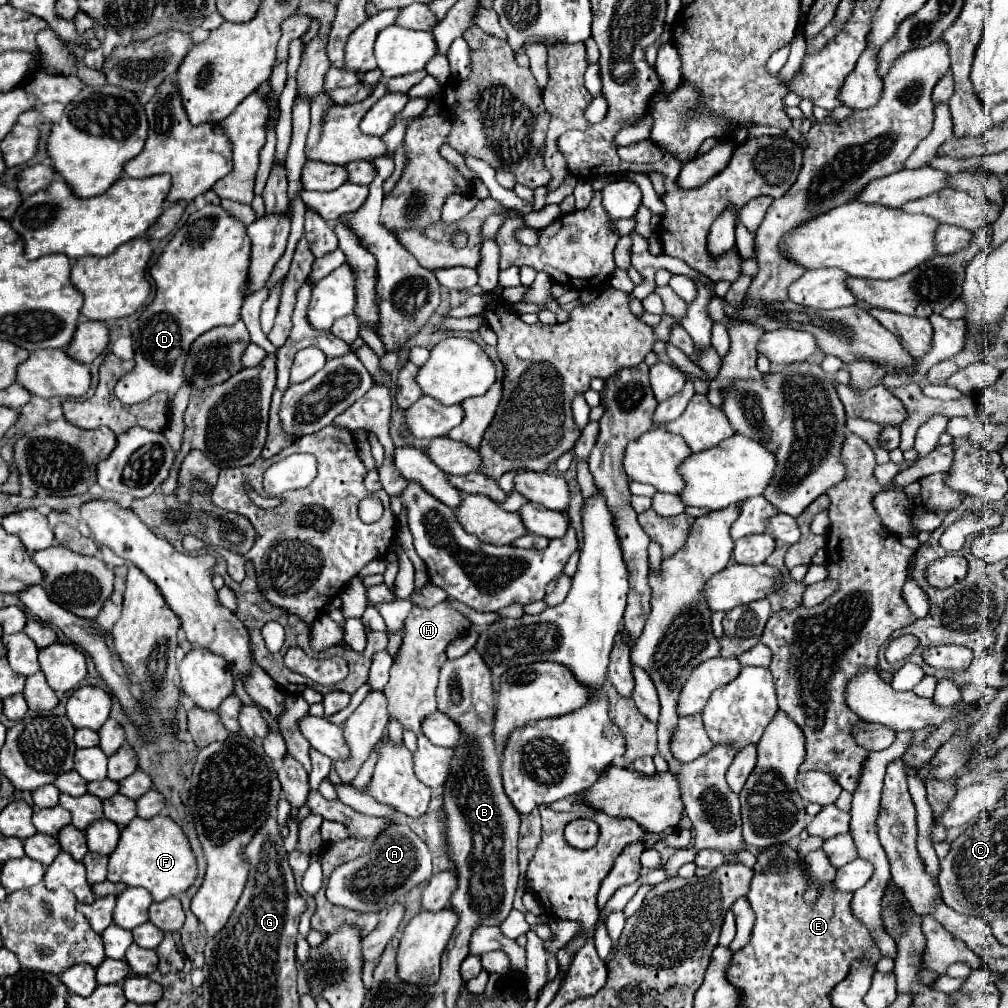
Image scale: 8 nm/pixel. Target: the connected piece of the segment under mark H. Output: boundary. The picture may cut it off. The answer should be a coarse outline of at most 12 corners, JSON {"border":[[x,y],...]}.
{"border":[[449,602],[413,608],[391,678],[389,716],[421,734],[445,648],[471,628]]}

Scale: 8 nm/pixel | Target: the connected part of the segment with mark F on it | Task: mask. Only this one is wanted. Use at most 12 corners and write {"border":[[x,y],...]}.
{"border":[[169,816],[133,818],[109,856],[111,882],[155,902],[197,878],[187,834]]}

